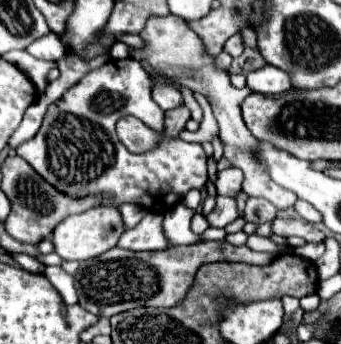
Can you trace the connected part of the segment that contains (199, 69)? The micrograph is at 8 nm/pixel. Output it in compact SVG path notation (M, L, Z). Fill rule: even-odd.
M150 16L146 20L146 26L138 32L138 36L142 38L144 46L138 48L130 48L130 58L132 60L144 60L148 62L160 76L172 78L176 84L190 88L192 92L200 92L208 98L212 112L220 124L220 142L224 146L224 158L230 160L232 166L238 166L244 172L244 184L242 190L248 196L260 196L270 200L278 210L286 210L290 206L294 206L294 202L298 200L294 196L294 192L278 186L270 174L266 172L264 160L258 152L258 140L250 134L250 130L246 128L246 124L242 122L242 112L240 112L240 102L252 94L250 88L234 88L230 84L230 74L226 70L220 70L214 64L214 56L210 56L202 44L202 40L198 38L198 34L188 26L186 20L178 18L178 16Z

